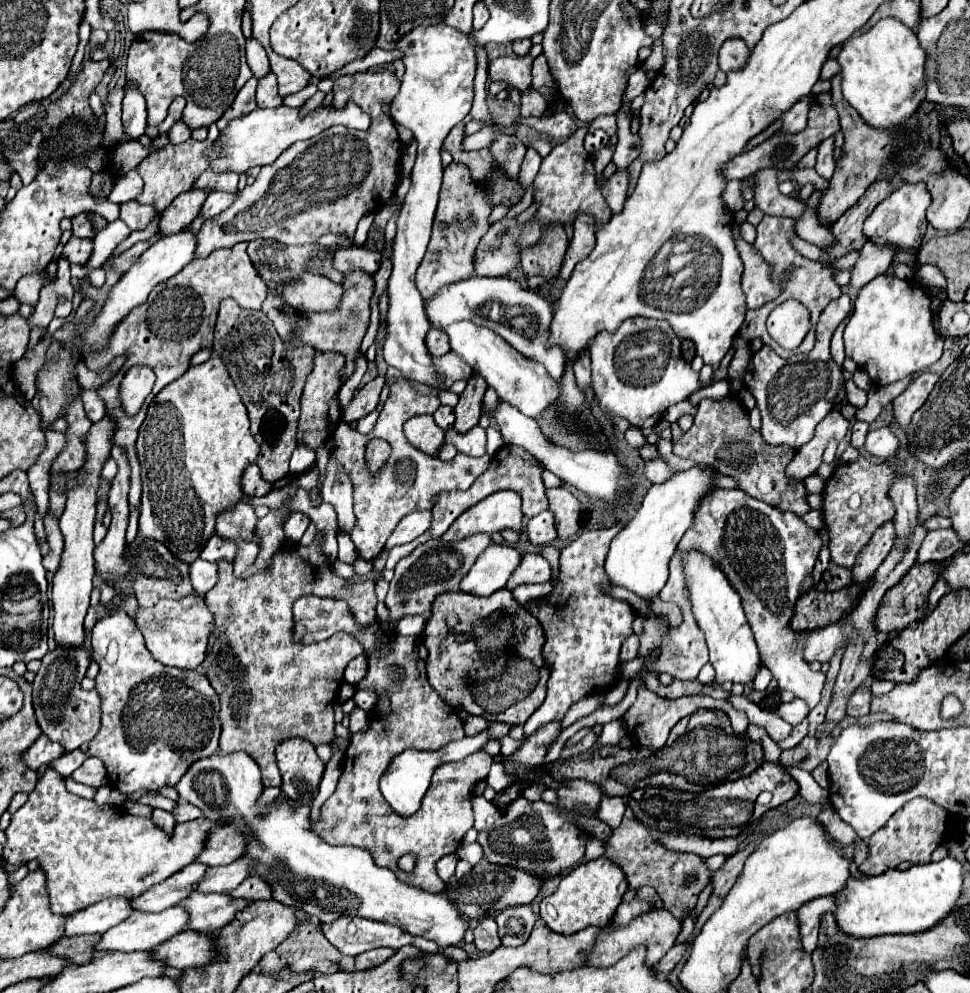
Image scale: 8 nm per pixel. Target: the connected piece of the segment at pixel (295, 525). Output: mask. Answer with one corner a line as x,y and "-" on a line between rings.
291,513
287,517
287,521
283,523
283,531
285,531
285,539
287,541
293,541
293,543
299,543
305,529
309,525
309,517
305,513

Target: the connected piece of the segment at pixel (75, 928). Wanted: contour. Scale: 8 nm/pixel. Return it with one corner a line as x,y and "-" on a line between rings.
117,897
117,899
103,899
91,907
85,907
73,915
69,915
65,923
65,935
83,935
83,933
105,933
109,927
127,919
133,911
129,911
131,897

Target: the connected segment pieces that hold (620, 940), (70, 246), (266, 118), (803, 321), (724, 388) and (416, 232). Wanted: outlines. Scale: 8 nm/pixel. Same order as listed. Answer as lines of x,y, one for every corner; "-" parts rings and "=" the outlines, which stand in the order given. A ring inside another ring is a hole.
653,909
647,915
641,915
641,917
633,919
627,927
617,927
615,931
611,931
611,927
605,929
597,937
597,945
593,949
593,955
589,955
587,965
609,967
609,965
617,963
619,959
623,959
625,955
629,955
629,951
635,949
637,945
647,945
647,963
649,963
649,967
653,967
675,945
679,931
681,931
681,921
679,919
675,919
665,909
=
71,237
71,239
63,245
63,249
61,249
61,257
65,257
71,265
73,265
73,263
83,265
83,263
87,263
91,251
93,251
93,243
91,243
89,239
=
333,103
329,105
319,105
313,111
309,111
307,115
301,117
301,107
275,107
275,109
255,109
253,113
231,121
231,125
225,129
225,133
221,135
219,141
215,141
215,145
209,149
209,157
211,157
211,169
215,171
249,171
251,167
265,167
277,161
277,157
289,149
293,143
301,141
301,139
311,139
315,135
319,135
321,131
333,127
333,125
343,125
349,129
367,129
371,125
369,115
357,107
355,103
345,103
343,109
333,107
=
783,301
771,311
767,329
779,345
795,349
809,331
809,311
799,301
=
721,380
715,382
713,385
711,384
710,386
699,389
699,391
696,391
691,397
689,397
689,401
693,403
693,405
698,405
704,398
719,400
729,396
731,391
729,382
727,380
=
435,23
429,27
415,27
409,35
401,37
395,47
403,53
405,75
399,95
391,103
391,117
395,123
413,131
417,141
417,161
411,173
411,189
403,199
397,217
397,235
393,239
393,273
387,285
387,337
383,343
385,361
399,369
405,377
435,387
435,371
431,357
425,349
425,335
429,331
429,319
425,315
425,303
415,287
415,271
425,255
431,223
437,207
437,195
441,189
443,165
439,151
445,135
467,117
473,101
473,77
475,77
475,53
467,41
467,35

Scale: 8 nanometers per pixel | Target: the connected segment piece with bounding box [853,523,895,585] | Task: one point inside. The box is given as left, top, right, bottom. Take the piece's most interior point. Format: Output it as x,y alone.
878,548

